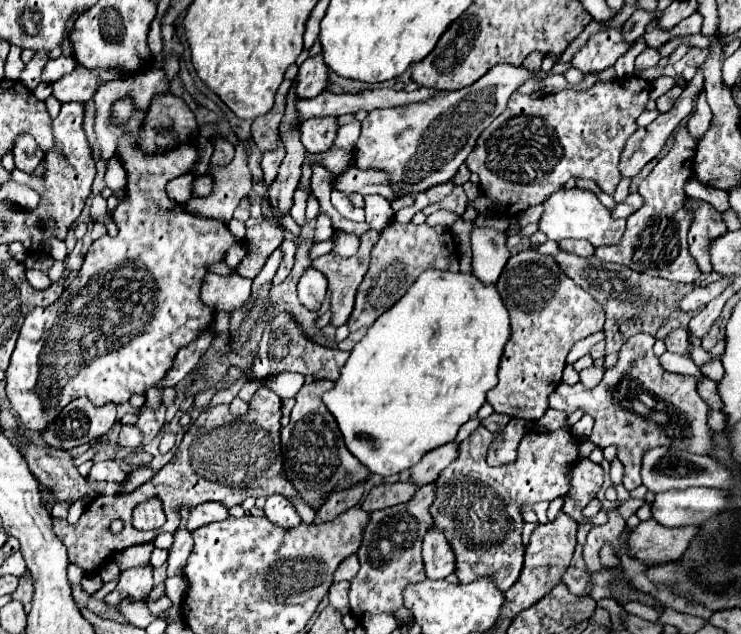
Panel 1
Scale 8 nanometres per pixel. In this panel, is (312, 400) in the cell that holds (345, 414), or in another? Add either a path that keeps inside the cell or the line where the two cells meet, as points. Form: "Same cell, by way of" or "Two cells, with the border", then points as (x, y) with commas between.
Two cells, with the border (335, 383), (334, 389), (331, 389), (322, 396), (323, 403), (334, 415), (348, 450), (366, 468), (369, 468), (371, 473)

